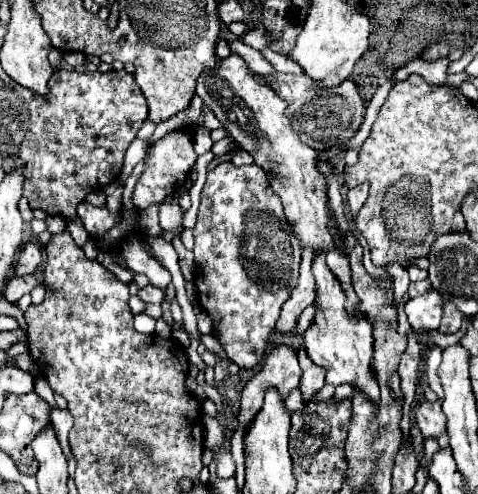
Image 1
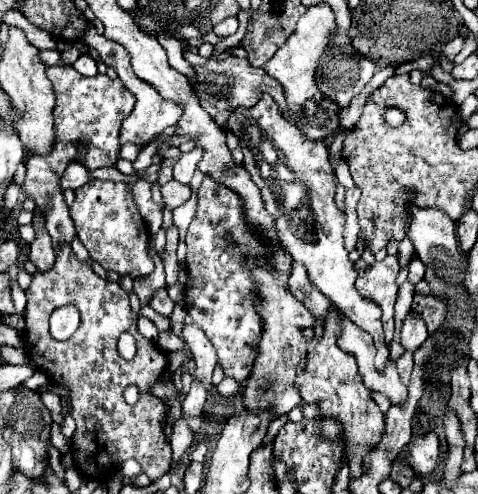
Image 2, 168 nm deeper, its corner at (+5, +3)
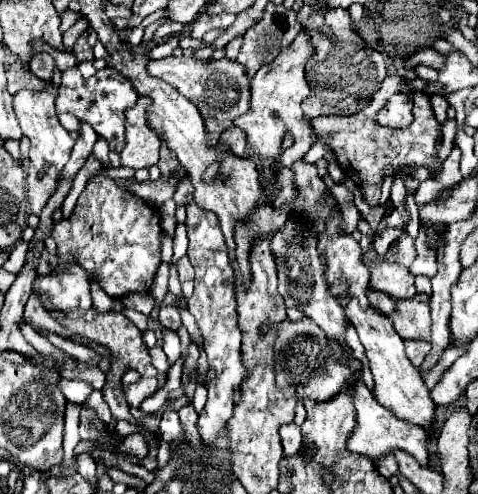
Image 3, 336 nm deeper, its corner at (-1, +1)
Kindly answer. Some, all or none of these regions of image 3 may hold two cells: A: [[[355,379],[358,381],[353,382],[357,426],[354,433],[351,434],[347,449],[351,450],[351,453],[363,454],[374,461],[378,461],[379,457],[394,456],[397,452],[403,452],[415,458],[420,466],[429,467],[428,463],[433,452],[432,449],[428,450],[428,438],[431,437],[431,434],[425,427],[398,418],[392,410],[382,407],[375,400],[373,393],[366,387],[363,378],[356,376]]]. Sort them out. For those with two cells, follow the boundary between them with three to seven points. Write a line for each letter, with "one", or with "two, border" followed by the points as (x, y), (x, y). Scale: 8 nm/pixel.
A: one

